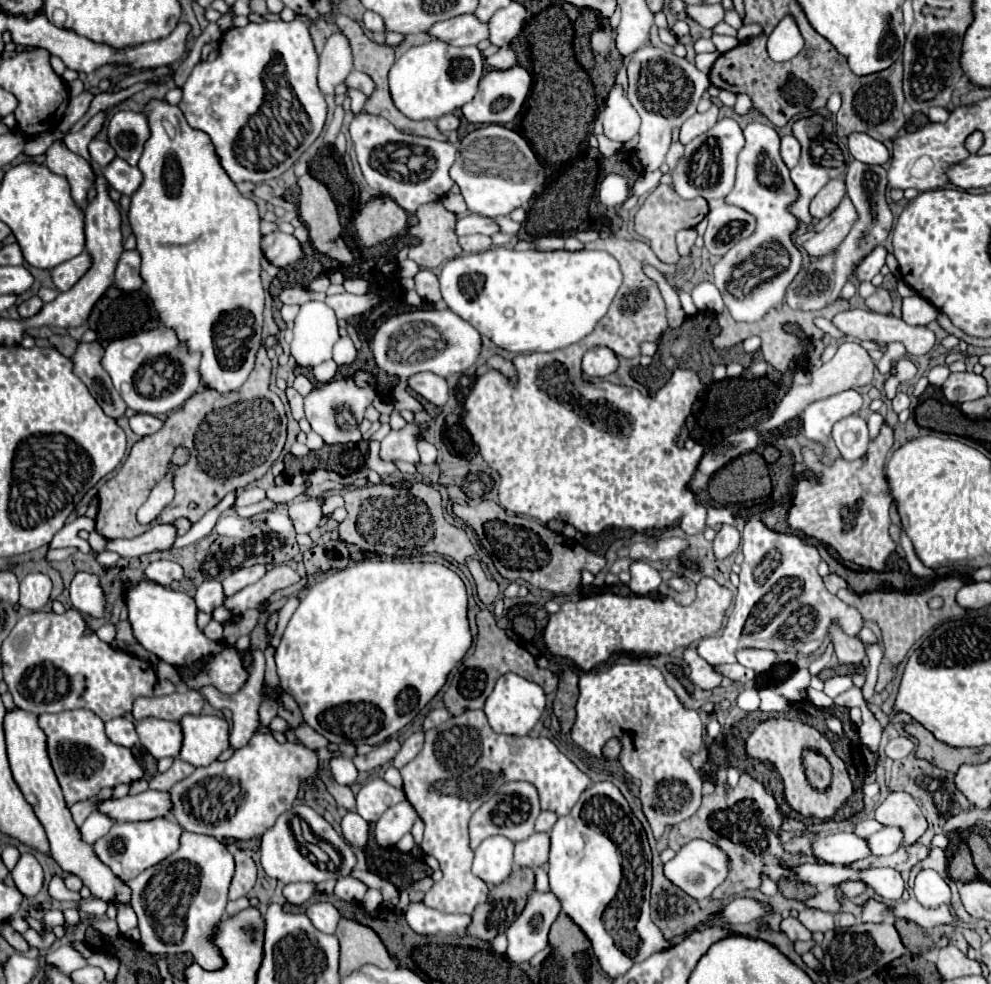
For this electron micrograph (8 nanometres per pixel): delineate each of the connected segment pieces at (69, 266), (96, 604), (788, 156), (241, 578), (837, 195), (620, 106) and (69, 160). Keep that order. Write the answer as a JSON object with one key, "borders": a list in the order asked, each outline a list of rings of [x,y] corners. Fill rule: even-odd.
{"borders":[[[[83,251],[79,257],[73,257],[71,261],[65,261],[63,265],[57,265],[51,275],[53,275],[53,283],[59,291],[69,291],[91,267],[91,255],[87,251]]],[[[77,573],[71,587],[71,603],[77,611],[91,617],[103,617],[103,589],[97,575]]],[[[787,135],[781,139],[781,157],[789,169],[793,169],[797,165],[799,153],[801,153],[801,145],[793,135]]],[[[253,565],[253,567],[245,567],[245,569],[239,569],[235,573],[231,573],[225,581],[223,581],[223,589],[225,589],[225,595],[233,595],[237,591],[241,591],[243,587],[259,581],[263,575],[265,575],[265,565]]],[[[837,177],[837,179],[831,179],[811,201],[811,207],[809,207],[809,213],[813,219],[823,219],[827,217],[837,205],[839,201],[845,197],[845,181],[843,177]]],[[[611,87],[607,97],[607,107],[601,111],[603,133],[611,141],[627,143],[639,131],[639,115],[625,97],[625,87]]],[[[53,141],[53,145],[45,151],[45,167],[61,177],[65,177],[71,185],[73,199],[79,207],[85,207],[87,191],[93,187],[95,173],[91,165],[79,157],[77,153],[71,153],[63,141]]]]}

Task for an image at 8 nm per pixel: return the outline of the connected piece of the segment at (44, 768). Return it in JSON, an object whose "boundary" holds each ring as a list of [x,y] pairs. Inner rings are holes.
{"boundary":[[[19,709],[13,713],[7,713],[5,715],[5,739],[7,739],[7,755],[9,755],[13,779],[19,785],[25,801],[33,807],[35,817],[41,821],[41,825],[47,833],[51,857],[55,859],[55,863],[63,871],[77,875],[83,881],[83,885],[89,887],[93,897],[103,899],[107,903],[117,901],[121,905],[131,907],[129,885],[125,881],[121,881],[105,863],[101,863],[101,859],[95,855],[93,847],[81,839],[81,831],[71,817],[71,811],[65,803],[61,785],[57,783],[57,777],[51,769],[51,761],[47,757],[45,733],[37,725],[37,715],[27,713],[27,711],[19,711]]]}

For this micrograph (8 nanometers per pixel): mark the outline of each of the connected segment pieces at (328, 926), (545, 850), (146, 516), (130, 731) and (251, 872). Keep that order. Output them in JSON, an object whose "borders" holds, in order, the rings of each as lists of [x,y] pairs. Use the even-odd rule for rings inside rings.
{"borders":[[[[323,901],[321,903],[313,903],[305,911],[305,915],[311,919],[315,929],[319,929],[321,933],[327,933],[327,935],[335,933],[335,927],[337,927],[337,923],[341,919],[339,911],[331,903],[323,903]]],[[[533,833],[529,839],[515,843],[515,863],[519,867],[541,867],[549,857],[549,835]]],[[[165,477],[149,495],[147,503],[137,511],[137,521],[141,525],[149,525],[153,523],[163,509],[173,501],[173,489],[171,489],[171,477]]],[[[117,717],[117,719],[107,721],[105,723],[105,733],[113,743],[123,745],[123,747],[133,747],[139,741],[133,721],[129,721],[125,717]]],[[[237,849],[233,857],[235,857],[235,875],[229,887],[229,899],[239,899],[253,889],[257,879],[257,867],[255,861],[241,849]]]]}

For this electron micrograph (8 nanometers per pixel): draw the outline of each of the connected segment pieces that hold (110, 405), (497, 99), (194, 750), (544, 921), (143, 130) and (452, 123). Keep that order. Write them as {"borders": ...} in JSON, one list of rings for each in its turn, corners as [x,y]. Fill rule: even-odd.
{"borders":[[[[93,341],[93,343],[81,343],[73,355],[73,365],[75,365],[75,375],[87,385],[89,393],[95,397],[103,413],[111,419],[119,419],[125,415],[125,403],[111,385],[109,375],[103,371],[99,365],[103,357],[103,347]]],[[[515,65],[515,67],[505,69],[505,71],[493,69],[493,71],[489,71],[489,73],[483,75],[483,79],[479,83],[477,95],[473,97],[471,103],[467,103],[467,105],[461,107],[461,113],[463,113],[463,117],[469,123],[475,123],[475,125],[509,123],[523,109],[523,103],[525,103],[529,91],[531,91],[531,85],[533,85],[533,79],[531,79],[531,75],[521,65]]],[[[185,715],[179,721],[183,745],[179,759],[203,767],[215,761],[229,747],[229,725],[217,715]]],[[[533,891],[523,913],[505,931],[509,947],[507,959],[515,965],[527,963],[535,953],[547,947],[547,933],[551,923],[561,913],[561,901],[553,891]]],[[[119,111],[109,121],[109,143],[115,149],[117,157],[125,159],[129,165],[137,165],[147,139],[151,137],[149,119],[145,113]]],[[[443,115],[437,119],[437,129],[447,133],[447,131],[453,131],[459,127],[459,119],[455,115]]]]}

